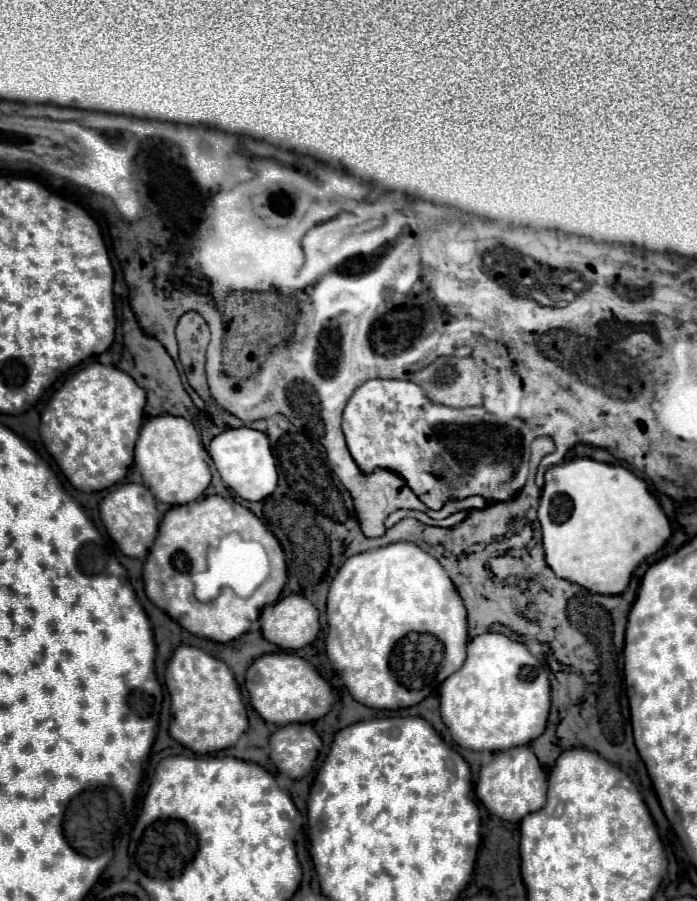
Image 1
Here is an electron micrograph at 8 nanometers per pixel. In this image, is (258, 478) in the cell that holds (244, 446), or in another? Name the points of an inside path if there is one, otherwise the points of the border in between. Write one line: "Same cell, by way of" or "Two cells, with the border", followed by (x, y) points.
Same cell, by way of (251, 462)

